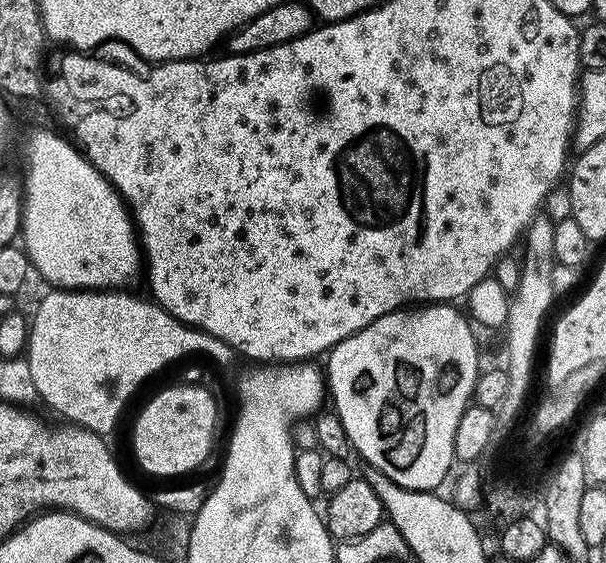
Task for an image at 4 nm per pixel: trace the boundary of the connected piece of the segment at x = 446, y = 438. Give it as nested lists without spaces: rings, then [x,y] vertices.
[[[427,302],[422,306],[408,306],[398,308],[396,312],[385,314],[369,326],[365,326],[357,334],[342,340],[336,348],[326,353],[327,368],[325,367],[325,384],[329,389],[329,400],[333,403],[333,411],[345,422],[345,434],[349,434],[349,442],[356,453],[364,456],[366,463],[375,467],[392,479],[393,482],[413,491],[429,492],[438,489],[438,484],[447,476],[451,464],[456,463],[455,439],[457,438],[457,424],[461,422],[461,416],[465,414],[467,405],[472,403],[475,395],[475,383],[479,380],[481,365],[479,365],[479,344],[475,341],[476,329],[472,321],[462,311],[455,309],[451,302]]]

